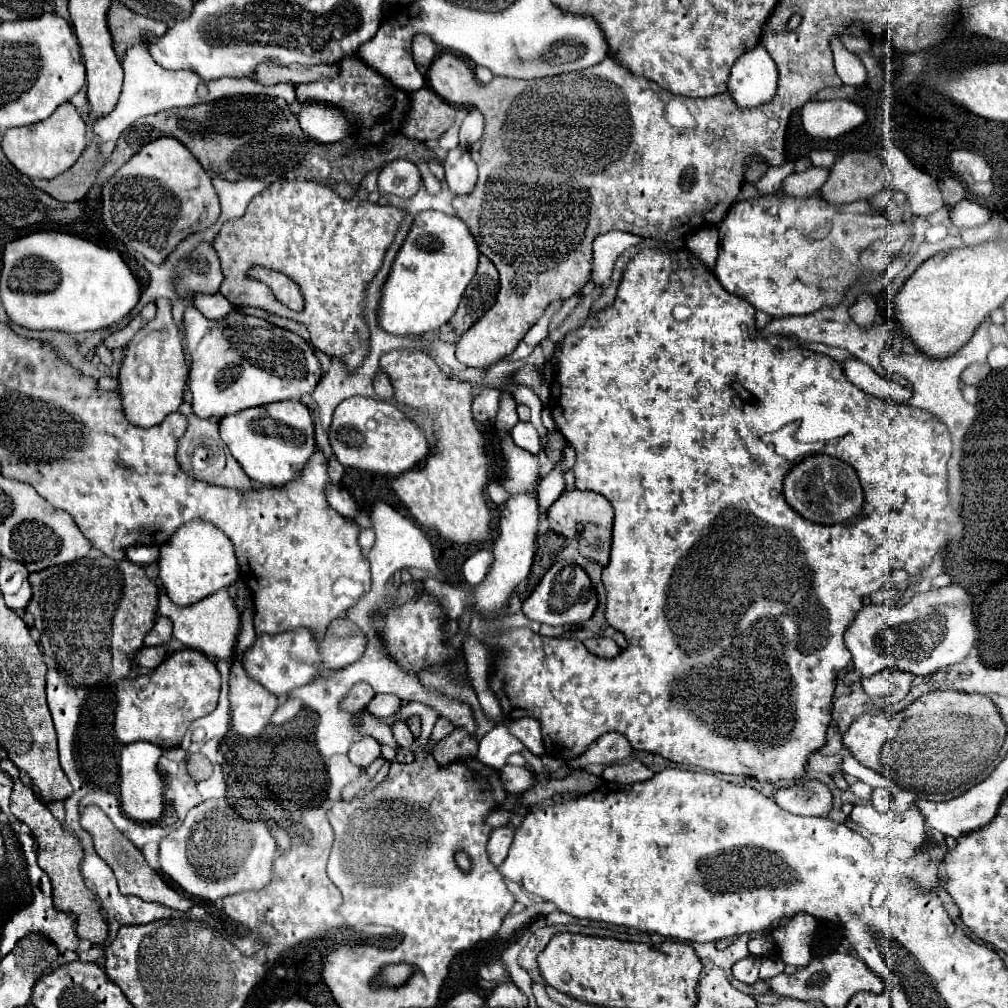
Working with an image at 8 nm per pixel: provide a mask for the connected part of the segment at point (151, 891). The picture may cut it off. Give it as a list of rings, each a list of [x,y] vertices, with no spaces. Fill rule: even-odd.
[[[87,805],[81,813],[81,827],[93,837],[93,845],[97,855],[113,869],[115,877],[117,877],[117,885],[119,891],[123,895],[135,895],[141,897],[143,901],[153,901],[153,903],[161,903],[167,905],[171,909],[177,911],[187,911],[189,907],[193,907],[193,899],[187,895],[179,895],[175,889],[167,887],[165,881],[147,865],[145,857],[141,855],[141,851],[109,821],[109,817],[95,805]]]

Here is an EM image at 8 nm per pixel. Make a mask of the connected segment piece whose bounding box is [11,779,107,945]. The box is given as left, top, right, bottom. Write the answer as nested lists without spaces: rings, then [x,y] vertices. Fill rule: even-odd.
[[[15,779],[13,793],[11,793],[11,813],[31,829],[31,835],[39,845],[37,861],[39,861],[39,867],[51,879],[55,909],[77,915],[77,937],[79,939],[87,939],[93,945],[103,943],[107,939],[107,925],[99,913],[99,901],[97,901],[95,893],[85,885],[81,871],[79,871],[79,865],[83,859],[83,849],[81,849],[79,839],[61,827],[61,823],[49,813],[45,803],[39,801],[33,787],[29,783],[25,783],[23,779]]]

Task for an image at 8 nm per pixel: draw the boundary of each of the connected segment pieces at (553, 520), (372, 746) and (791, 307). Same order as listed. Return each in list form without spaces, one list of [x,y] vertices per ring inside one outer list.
[[[565,491],[547,511],[547,521],[549,521],[549,529],[565,535],[565,537],[573,537],[579,541],[579,553],[595,563],[599,563],[601,567],[605,567],[609,563],[609,547],[611,547],[611,527],[613,527],[613,507],[611,503],[593,493],[593,491]]]
[[[361,737],[359,741],[351,743],[351,747],[349,747],[351,763],[355,763],[361,769],[369,767],[377,757],[381,757],[381,747],[373,737]]]
[[[775,193],[751,201],[739,201],[729,209],[719,225],[719,257],[715,265],[715,277],[721,279],[721,285],[729,293],[749,301],[755,309],[767,313],[769,317],[807,315],[821,305],[839,303],[839,297],[843,297],[845,289],[853,285],[859,276],[881,275],[891,259],[899,253],[903,243],[911,237],[911,231],[905,223],[889,223],[883,215],[869,213],[873,211],[867,201],[843,205],[840,210],[837,205],[825,203],[819,194],[807,199],[793,199]]]

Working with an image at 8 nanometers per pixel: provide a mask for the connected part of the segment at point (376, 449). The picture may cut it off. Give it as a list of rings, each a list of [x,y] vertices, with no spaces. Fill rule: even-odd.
[[[351,397],[337,405],[329,427],[329,445],[343,467],[395,477],[415,467],[429,451],[417,423],[409,421],[393,403],[369,397]]]

